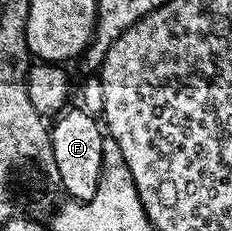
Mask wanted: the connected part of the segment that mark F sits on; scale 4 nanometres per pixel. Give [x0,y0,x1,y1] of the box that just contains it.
[51,106,105,203]

